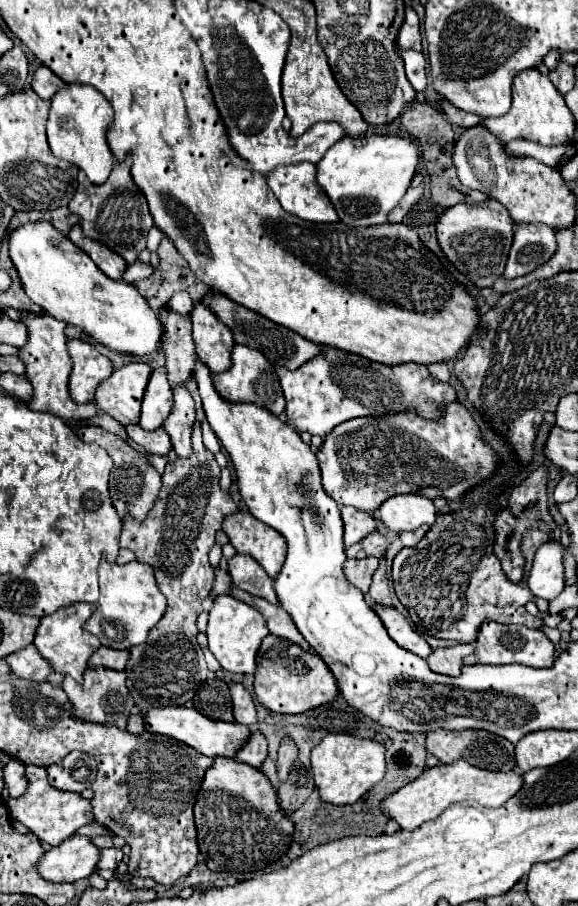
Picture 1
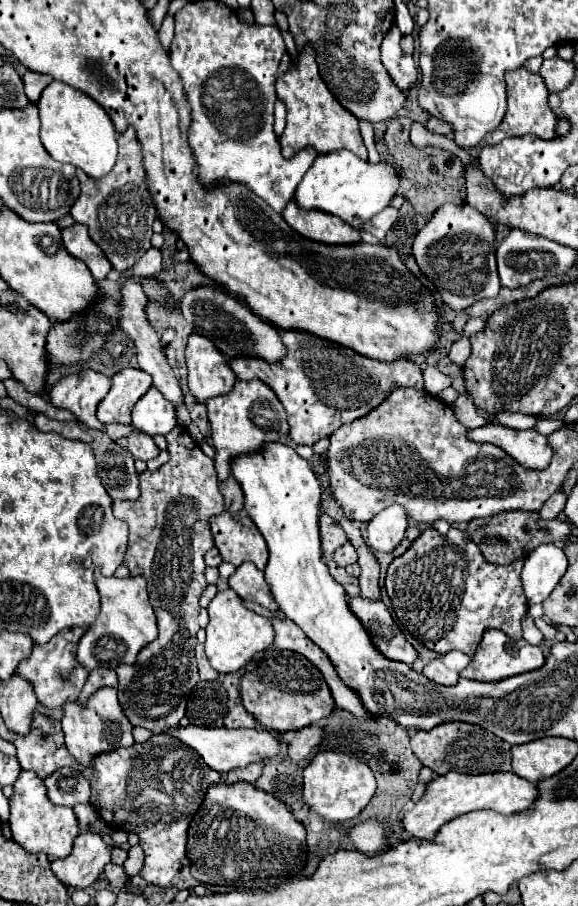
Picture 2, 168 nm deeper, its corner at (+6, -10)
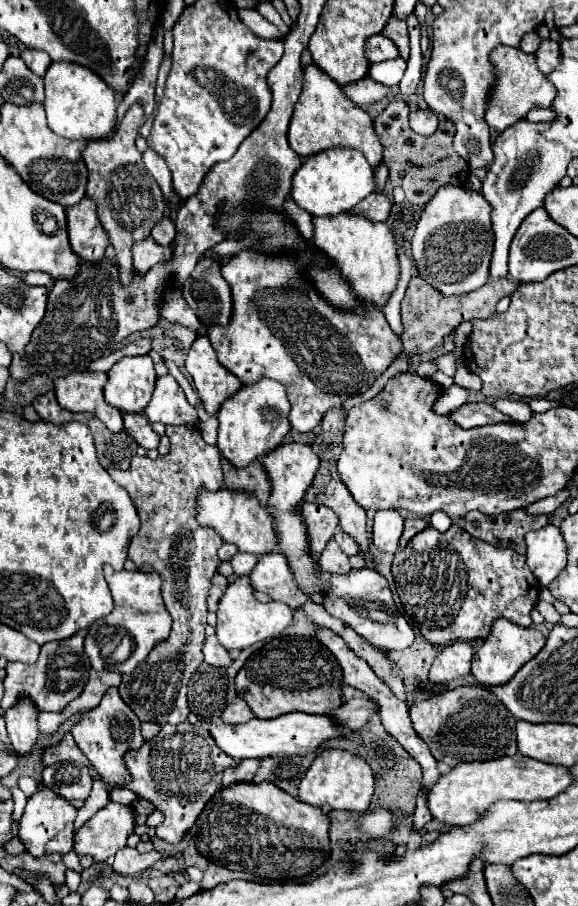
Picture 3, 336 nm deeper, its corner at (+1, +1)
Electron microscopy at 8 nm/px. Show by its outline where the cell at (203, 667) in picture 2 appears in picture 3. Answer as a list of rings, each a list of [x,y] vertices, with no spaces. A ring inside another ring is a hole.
[[[216,635],[212,637],[206,637],[204,645],[202,645],[202,653],[204,653],[204,659],[208,665],[214,665],[214,667],[228,667],[232,663],[228,651],[222,649],[222,645],[218,645],[216,641]]]

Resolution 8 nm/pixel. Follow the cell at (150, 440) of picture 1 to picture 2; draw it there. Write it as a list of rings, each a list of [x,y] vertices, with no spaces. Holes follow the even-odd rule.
[[[141,432],[139,434],[131,434],[127,438],[121,438],[121,440],[117,440],[117,444],[123,446],[125,450],[129,450],[135,458],[145,460],[145,462],[159,456],[159,448],[155,446],[153,438],[147,436],[147,434],[141,434]]]

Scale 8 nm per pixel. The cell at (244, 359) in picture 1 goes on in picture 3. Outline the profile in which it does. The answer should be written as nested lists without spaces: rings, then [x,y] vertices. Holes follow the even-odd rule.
[[[258,379],[254,383],[246,383],[228,397],[218,409],[218,443],[220,453],[234,465],[246,467],[250,461],[264,457],[274,447],[278,447],[284,435],[290,431],[290,401],[286,397],[284,385],[272,379]]]

